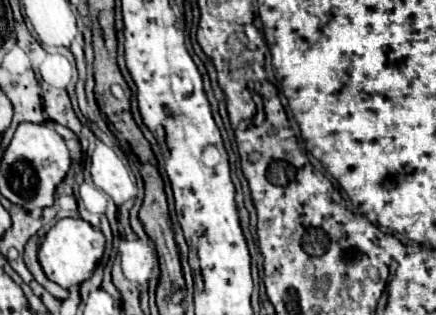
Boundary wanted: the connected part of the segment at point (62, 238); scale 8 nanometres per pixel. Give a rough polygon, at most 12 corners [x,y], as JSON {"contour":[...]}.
{"contour":[[61,218],[39,248],[49,280],[71,288],[91,278],[105,236]]}

